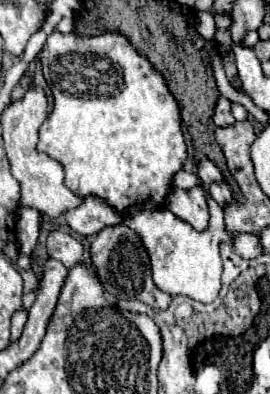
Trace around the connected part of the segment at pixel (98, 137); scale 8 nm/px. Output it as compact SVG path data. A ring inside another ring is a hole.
M54 31L40 59L44 77L54 93L54 109L40 127L38 151L50 155L64 167L66 187L78 197L94 195L106 201L122 217L134 217L140 211L152 213L166 207L172 177L186 163L186 141L182 135L180 107L156 67L118 31L106 31L96 37Z

